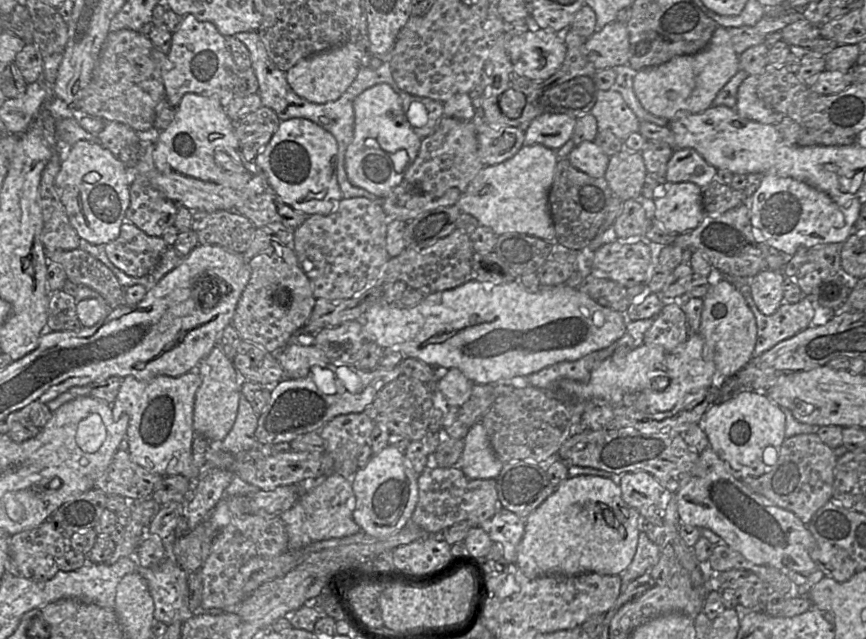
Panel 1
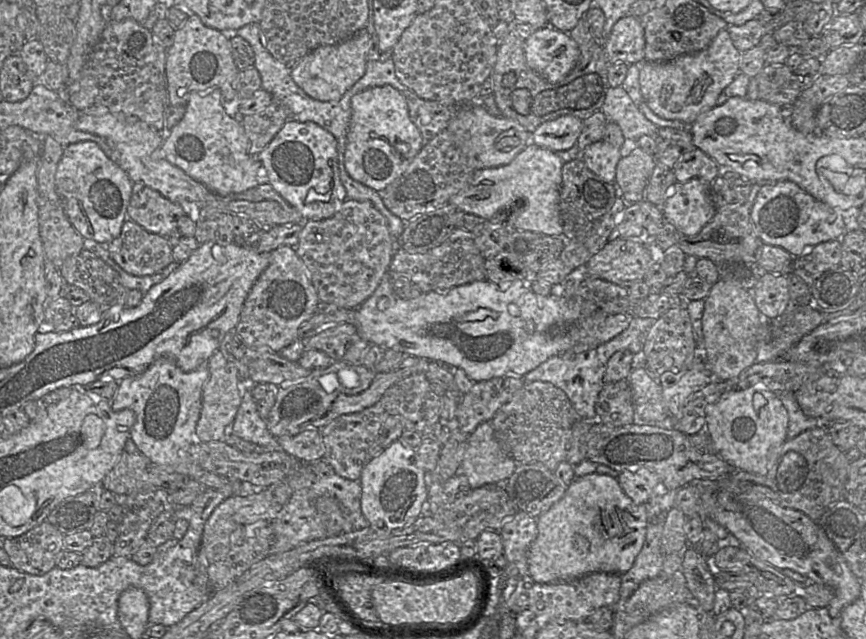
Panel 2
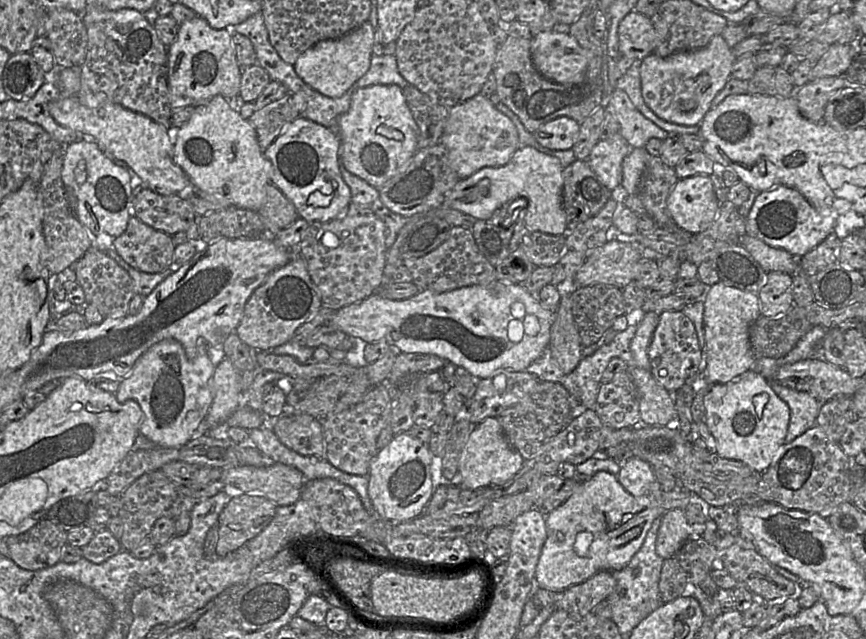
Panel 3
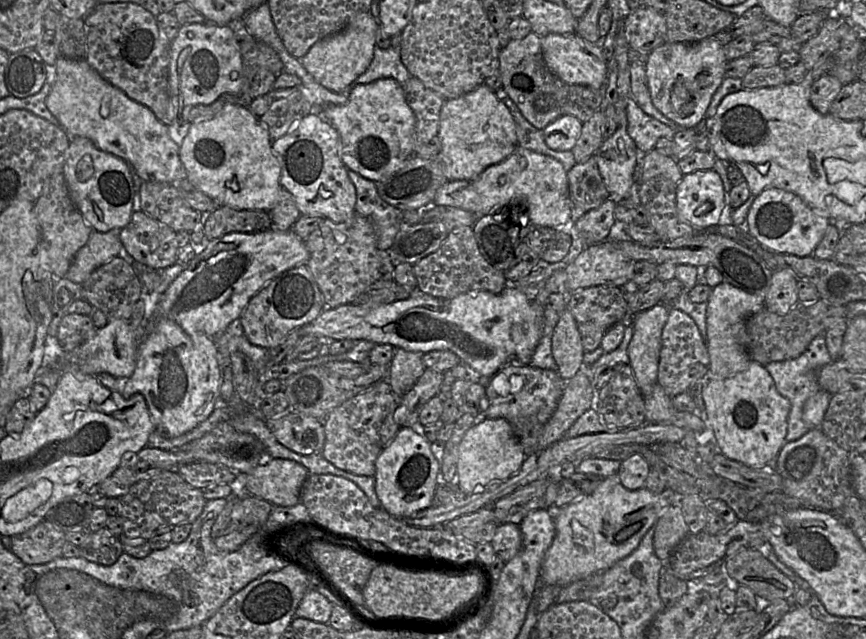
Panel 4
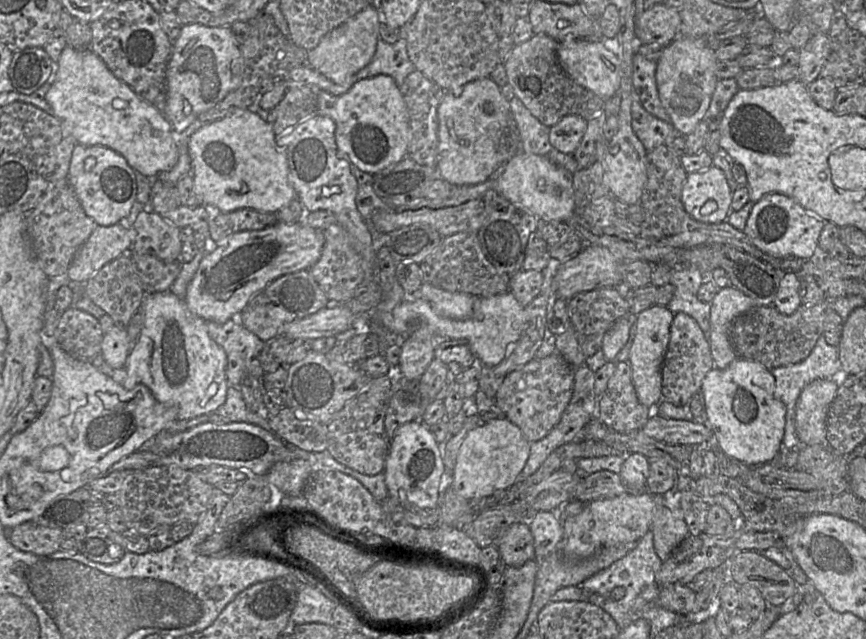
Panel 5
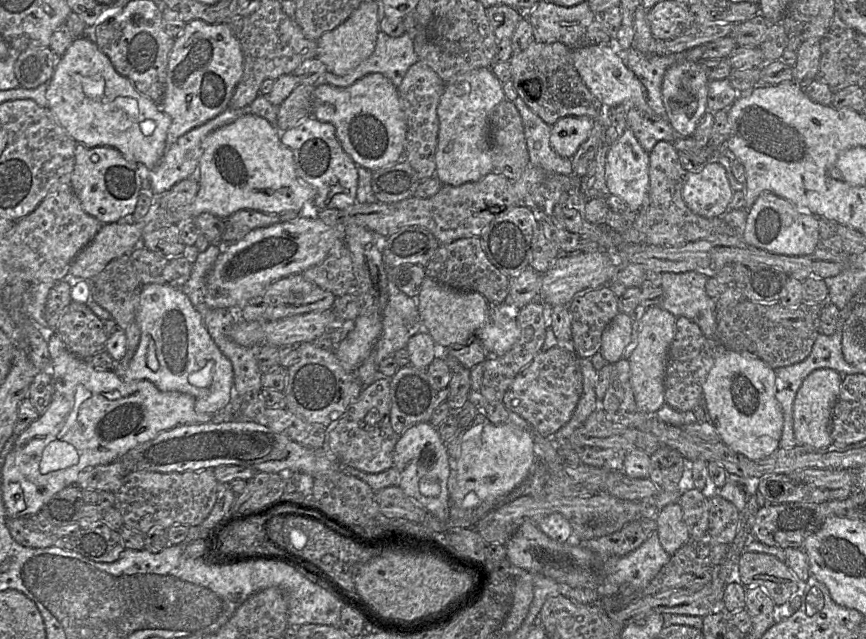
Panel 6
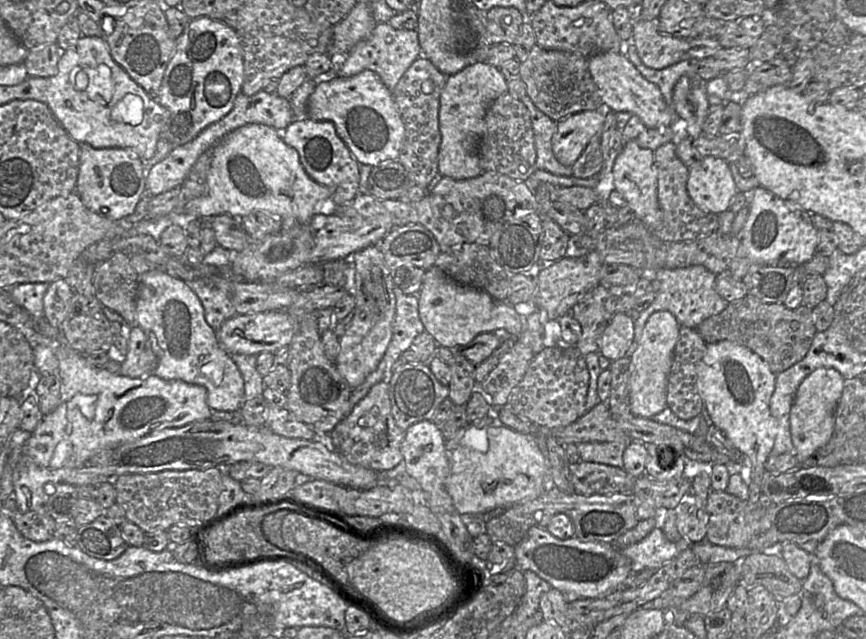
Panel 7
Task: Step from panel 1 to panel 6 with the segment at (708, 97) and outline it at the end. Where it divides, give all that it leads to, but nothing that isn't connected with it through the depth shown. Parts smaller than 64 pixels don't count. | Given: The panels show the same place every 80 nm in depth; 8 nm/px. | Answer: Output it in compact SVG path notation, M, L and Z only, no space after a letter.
M681 61L666 70L662 82L666 119L680 136L693 136L699 120L707 112L709 82L710 79L699 61Z

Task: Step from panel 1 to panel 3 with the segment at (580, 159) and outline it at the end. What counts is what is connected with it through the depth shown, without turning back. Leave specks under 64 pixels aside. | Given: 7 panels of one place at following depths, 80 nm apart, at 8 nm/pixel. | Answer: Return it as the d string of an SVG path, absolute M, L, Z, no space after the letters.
M617 133L600 140L587 158L591 169L609 190L613 191L621 185L622 162L631 149L621 133Z

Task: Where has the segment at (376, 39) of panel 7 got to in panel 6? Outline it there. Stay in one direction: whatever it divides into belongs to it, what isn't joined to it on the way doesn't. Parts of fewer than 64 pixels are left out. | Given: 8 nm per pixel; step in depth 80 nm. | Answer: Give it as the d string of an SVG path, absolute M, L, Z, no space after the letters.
M379 31L375 49L370 57L344 76L326 72L320 83L348 87L370 73L381 73L397 88L408 69L418 60L413 34L404 33L400 37L393 38Z

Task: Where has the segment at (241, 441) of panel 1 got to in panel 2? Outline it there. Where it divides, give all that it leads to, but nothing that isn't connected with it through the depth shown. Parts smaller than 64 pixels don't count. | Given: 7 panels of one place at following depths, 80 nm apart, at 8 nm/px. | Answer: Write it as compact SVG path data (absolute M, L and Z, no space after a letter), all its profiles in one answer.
M251 381L241 384L241 403L228 432L264 448L283 450L257 412L256 401L251 394L254 385L256 383Z

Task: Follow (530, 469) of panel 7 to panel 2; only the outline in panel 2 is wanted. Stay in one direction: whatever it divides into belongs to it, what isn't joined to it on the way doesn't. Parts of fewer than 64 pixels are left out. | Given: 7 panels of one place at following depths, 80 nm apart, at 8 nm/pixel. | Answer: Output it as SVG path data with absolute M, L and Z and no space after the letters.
M490 421L479 424L469 435L461 473L467 477L470 488L503 484L517 465L496 440Z

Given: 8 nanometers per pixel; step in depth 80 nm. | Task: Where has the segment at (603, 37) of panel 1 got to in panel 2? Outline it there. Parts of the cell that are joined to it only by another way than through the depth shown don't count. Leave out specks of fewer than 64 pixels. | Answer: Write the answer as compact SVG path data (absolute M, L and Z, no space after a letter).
M626 15L619 19L602 46L610 64L644 61L645 31L640 18Z

